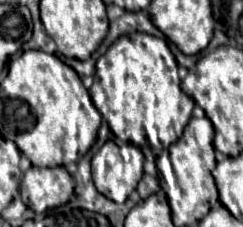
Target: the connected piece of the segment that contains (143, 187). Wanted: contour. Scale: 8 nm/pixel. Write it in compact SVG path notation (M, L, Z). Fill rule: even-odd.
M145 174L143 180L137 186L137 192L139 192L141 200L145 200L149 194L155 194L157 190L159 190L159 182L157 182L155 176L149 176L149 174Z

